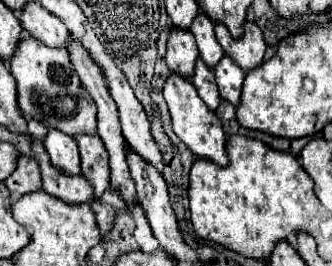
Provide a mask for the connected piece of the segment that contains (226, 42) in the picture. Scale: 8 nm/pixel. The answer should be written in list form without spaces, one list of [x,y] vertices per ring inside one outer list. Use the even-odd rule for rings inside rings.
[[[248,20],[244,22],[242,38],[234,38],[228,32],[228,28],[224,28],[224,24],[220,22],[214,22],[214,34],[218,38],[218,44],[224,48],[224,52],[232,56],[232,60],[236,60],[236,64],[240,64],[240,68],[244,68],[246,72],[262,62],[266,52],[266,42],[256,22],[248,22]]]

